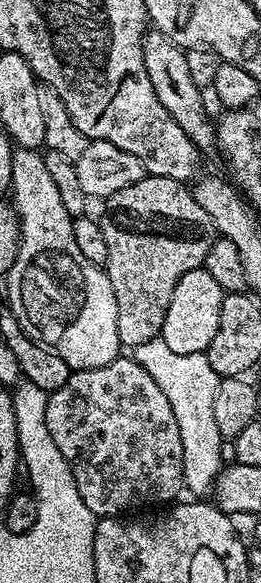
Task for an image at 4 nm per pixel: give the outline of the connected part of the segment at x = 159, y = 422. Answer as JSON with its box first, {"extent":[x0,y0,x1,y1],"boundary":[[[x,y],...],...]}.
{"extent":[45,354,184,518],"boundary":[[[121,354],[113,362],[109,362],[109,366],[72,371],[65,386],[61,386],[56,392],[48,395],[45,406],[45,426],[49,426],[49,435],[53,438],[53,442],[57,442],[57,450],[61,450],[65,462],[69,462],[69,466],[73,470],[73,478],[77,482],[81,502],[85,502],[85,506],[89,506],[89,510],[96,518],[119,518],[130,513],[127,512],[130,508],[147,508],[150,504],[167,506],[180,499],[179,492],[184,491],[183,451],[181,450],[181,430],[177,430],[177,418],[173,418],[173,406],[169,406],[169,398],[165,398],[161,386],[157,386],[157,382],[153,382],[149,370],[142,368],[130,355]]]}

